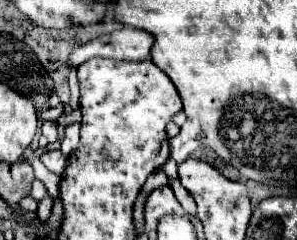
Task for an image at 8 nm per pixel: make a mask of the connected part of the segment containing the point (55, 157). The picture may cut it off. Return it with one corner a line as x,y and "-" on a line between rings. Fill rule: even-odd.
47,151
47,153
41,155
41,161
55,175
61,175
63,169
65,169
65,165
67,165
67,157
61,151

